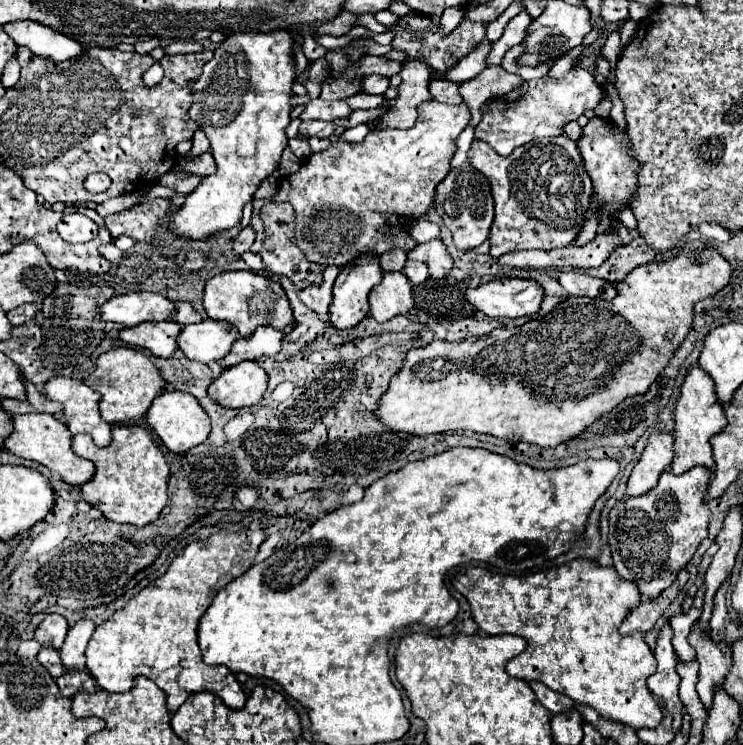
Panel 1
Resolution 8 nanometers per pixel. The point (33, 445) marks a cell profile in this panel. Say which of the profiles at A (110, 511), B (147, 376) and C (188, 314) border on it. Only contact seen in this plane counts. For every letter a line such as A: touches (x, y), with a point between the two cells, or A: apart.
A: touches (86, 459)
B: apart
C: apart

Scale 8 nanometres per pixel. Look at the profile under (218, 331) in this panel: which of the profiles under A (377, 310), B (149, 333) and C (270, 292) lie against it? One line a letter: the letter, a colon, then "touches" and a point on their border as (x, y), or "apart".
A: apart
B: touches (177, 337)
C: touches (227, 322)

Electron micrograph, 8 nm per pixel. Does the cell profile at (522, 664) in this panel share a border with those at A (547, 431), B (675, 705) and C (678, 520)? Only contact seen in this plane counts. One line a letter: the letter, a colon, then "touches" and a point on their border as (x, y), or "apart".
A: apart
B: touches (648, 678)
C: touches (628, 580)

